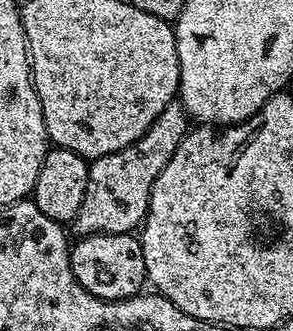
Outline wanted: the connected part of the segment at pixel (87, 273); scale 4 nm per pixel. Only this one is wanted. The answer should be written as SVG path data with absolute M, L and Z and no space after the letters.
M133 233L87 234L77 241L70 248L70 267L78 283L88 292L92 292L92 296L111 302L143 293L148 282L144 252L141 241Z

